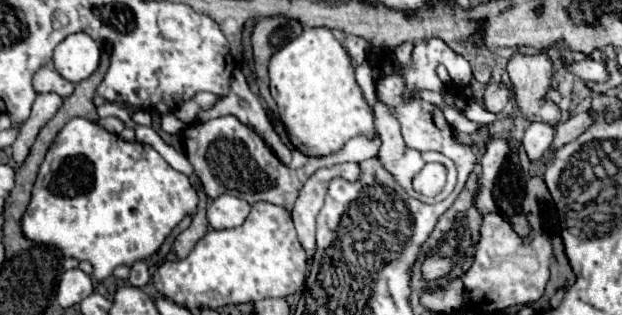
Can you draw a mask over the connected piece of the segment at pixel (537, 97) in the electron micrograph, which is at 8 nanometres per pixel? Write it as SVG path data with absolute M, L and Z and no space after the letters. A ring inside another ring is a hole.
M547 52L541 54L513 54L507 72L515 90L519 108L529 120L541 120L543 96L549 90L553 66Z

